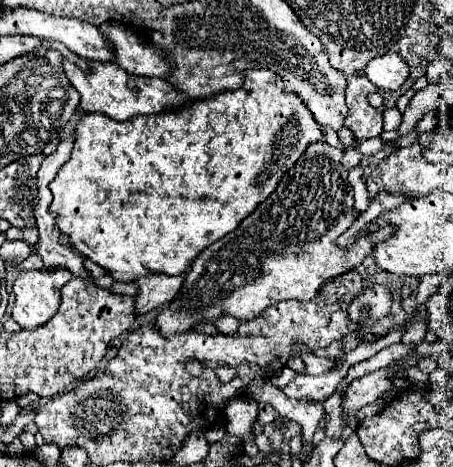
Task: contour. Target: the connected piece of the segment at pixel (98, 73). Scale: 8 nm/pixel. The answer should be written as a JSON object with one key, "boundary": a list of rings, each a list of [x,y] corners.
{"boundary":[[[63,60],[65,74],[67,74],[69,82],[75,86],[75,90],[81,94],[81,108],[85,112],[95,110],[95,112],[103,112],[115,120],[127,120],[133,116],[145,116],[145,114],[167,110],[167,108],[181,108],[189,100],[183,94],[179,94],[171,84],[167,84],[163,78],[133,76],[133,74],[127,74],[115,62],[87,60],[87,64],[89,64],[89,72],[81,70],[77,64],[73,64],[69,60]]]}

